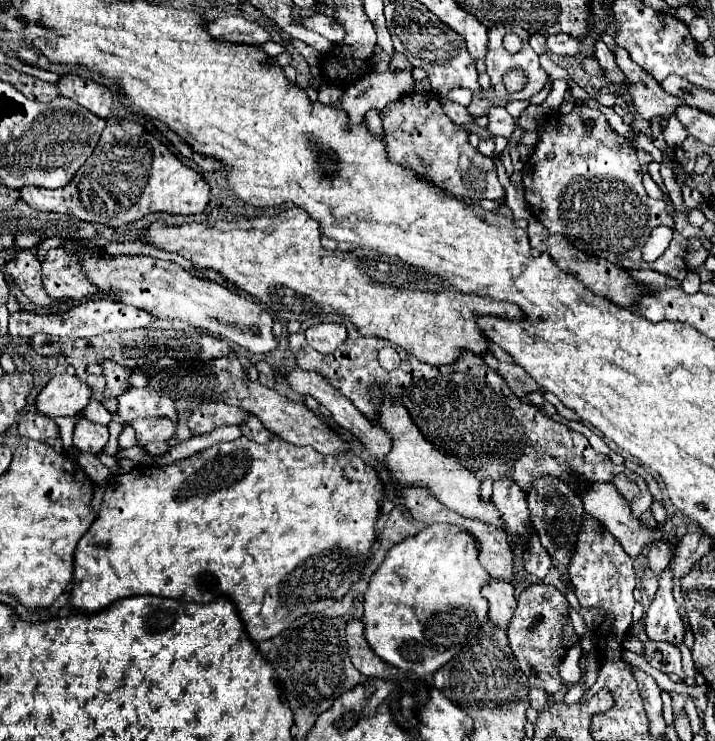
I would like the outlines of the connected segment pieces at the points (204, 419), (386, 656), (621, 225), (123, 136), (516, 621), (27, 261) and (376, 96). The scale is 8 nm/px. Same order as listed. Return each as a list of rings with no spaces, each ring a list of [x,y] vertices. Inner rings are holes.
[[[199,403],[189,411],[187,425],[193,435],[205,435],[221,425],[243,425],[249,415],[249,411],[227,403]]]
[[[425,527],[415,537],[409,537],[389,549],[385,561],[373,573],[369,589],[363,593],[361,621],[365,625],[365,639],[369,647],[379,655],[379,659],[403,673],[411,673],[415,679],[433,675],[461,651],[461,647],[479,631],[481,625],[485,625],[489,603],[481,595],[481,587],[487,581],[489,573],[479,563],[479,547],[473,535],[461,527]]]
[[[583,105],[573,107],[573,111],[567,115],[547,115],[545,129],[529,159],[523,167],[525,199],[529,203],[533,217],[539,219],[551,233],[565,235],[565,239],[569,239],[569,243],[573,243],[573,247],[577,247],[579,251],[609,259],[613,265],[619,265],[623,269],[653,269],[677,281],[685,279],[687,267],[683,257],[687,251],[687,239],[677,231],[673,231],[673,241],[663,257],[659,257],[653,263],[641,259],[641,249],[649,239],[651,231],[659,225],[673,229],[673,219],[665,211],[663,199],[651,199],[645,193],[645,187],[641,183],[641,163],[637,159],[637,151],[631,149],[627,141],[611,129],[605,115],[597,107]],[[585,121],[591,121],[589,129],[585,127]]]
[[[107,119],[97,149],[65,187],[25,186],[21,189],[21,199],[39,211],[61,213],[79,221],[101,223],[117,229],[131,225],[149,213],[203,213],[209,203],[209,185],[199,173],[183,165],[167,145],[151,135],[141,123],[129,119]]]
[[[533,583],[521,591],[517,599],[517,607],[513,611],[513,619],[509,621],[509,627],[507,627],[509,645],[513,649],[513,655],[521,671],[527,675],[529,685],[541,687],[553,695],[559,693],[563,685],[559,677],[559,665],[565,659],[561,631],[565,625],[567,611],[569,611],[569,601],[559,589],[545,583]]]
[[[25,249],[25,251],[17,253],[15,259],[9,261],[5,267],[15,277],[17,285],[21,287],[23,295],[29,301],[33,301],[37,305],[49,305],[49,303],[53,303],[47,297],[47,293],[43,291],[43,287],[41,287],[41,265],[37,261],[35,249]]]
[[[409,69],[395,71],[371,71],[367,77],[357,79],[345,87],[339,107],[349,115],[349,127],[365,121],[365,113],[375,109],[381,111],[387,103],[393,103],[415,89],[415,81]]]

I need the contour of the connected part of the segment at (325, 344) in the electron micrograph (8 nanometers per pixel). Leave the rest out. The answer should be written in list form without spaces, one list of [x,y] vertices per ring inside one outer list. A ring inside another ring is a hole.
[[[321,323],[307,329],[305,339],[319,353],[333,353],[347,339],[347,329],[339,323]]]

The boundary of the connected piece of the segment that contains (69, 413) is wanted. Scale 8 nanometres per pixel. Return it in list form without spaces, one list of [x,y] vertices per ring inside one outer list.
[[[55,375],[37,397],[37,411],[47,417],[77,417],[91,401],[91,387],[75,375]]]

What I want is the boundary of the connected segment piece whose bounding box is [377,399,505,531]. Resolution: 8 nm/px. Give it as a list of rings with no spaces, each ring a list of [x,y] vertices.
[[[387,399],[381,407],[379,407],[379,427],[387,429],[393,437],[393,449],[387,457],[387,467],[391,471],[391,475],[395,475],[401,483],[405,485],[413,485],[413,483],[421,483],[425,487],[429,487],[435,497],[445,503],[447,507],[451,507],[453,511],[469,517],[469,519],[475,519],[475,521],[481,521],[481,523],[487,523],[487,525],[493,525],[497,529],[503,529],[505,531],[505,523],[503,519],[499,517],[499,511],[497,507],[489,501],[489,503],[483,503],[479,499],[479,479],[463,469],[463,465],[459,463],[459,459],[453,455],[453,453],[445,453],[441,451],[439,447],[435,447],[433,443],[429,443],[421,431],[417,429],[417,425],[411,421],[407,409],[391,399]]]

